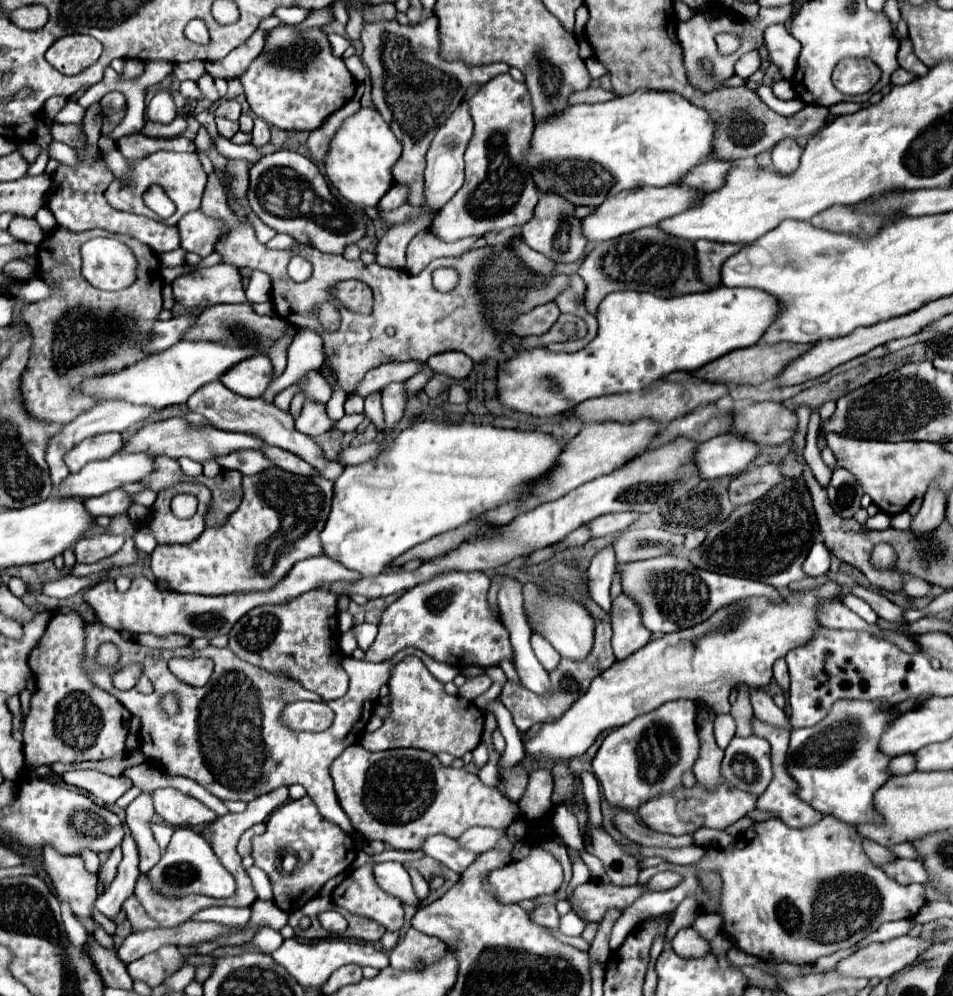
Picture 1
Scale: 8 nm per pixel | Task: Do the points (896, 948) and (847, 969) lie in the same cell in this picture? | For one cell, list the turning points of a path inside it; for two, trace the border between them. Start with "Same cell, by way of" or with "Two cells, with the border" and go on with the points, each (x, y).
Same cell, by way of (871, 952)

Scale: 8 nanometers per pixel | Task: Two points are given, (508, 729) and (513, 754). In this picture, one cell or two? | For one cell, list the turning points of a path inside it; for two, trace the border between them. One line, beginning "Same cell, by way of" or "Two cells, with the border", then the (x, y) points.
Same cell, by way of (513, 742)

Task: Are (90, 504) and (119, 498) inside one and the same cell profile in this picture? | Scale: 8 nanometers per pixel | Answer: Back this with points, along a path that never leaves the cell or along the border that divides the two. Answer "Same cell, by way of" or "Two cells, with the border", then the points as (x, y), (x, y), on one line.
Same cell, by way of (106, 508)

